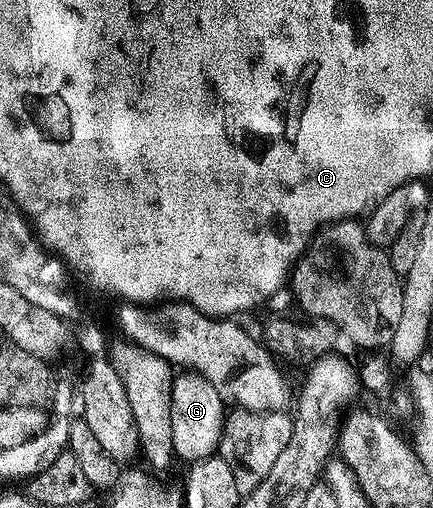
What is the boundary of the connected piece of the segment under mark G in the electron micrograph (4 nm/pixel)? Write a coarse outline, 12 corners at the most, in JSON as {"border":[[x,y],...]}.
{"border":[[178,374],[171,445],[192,465],[218,454],[227,404],[202,375]]}

